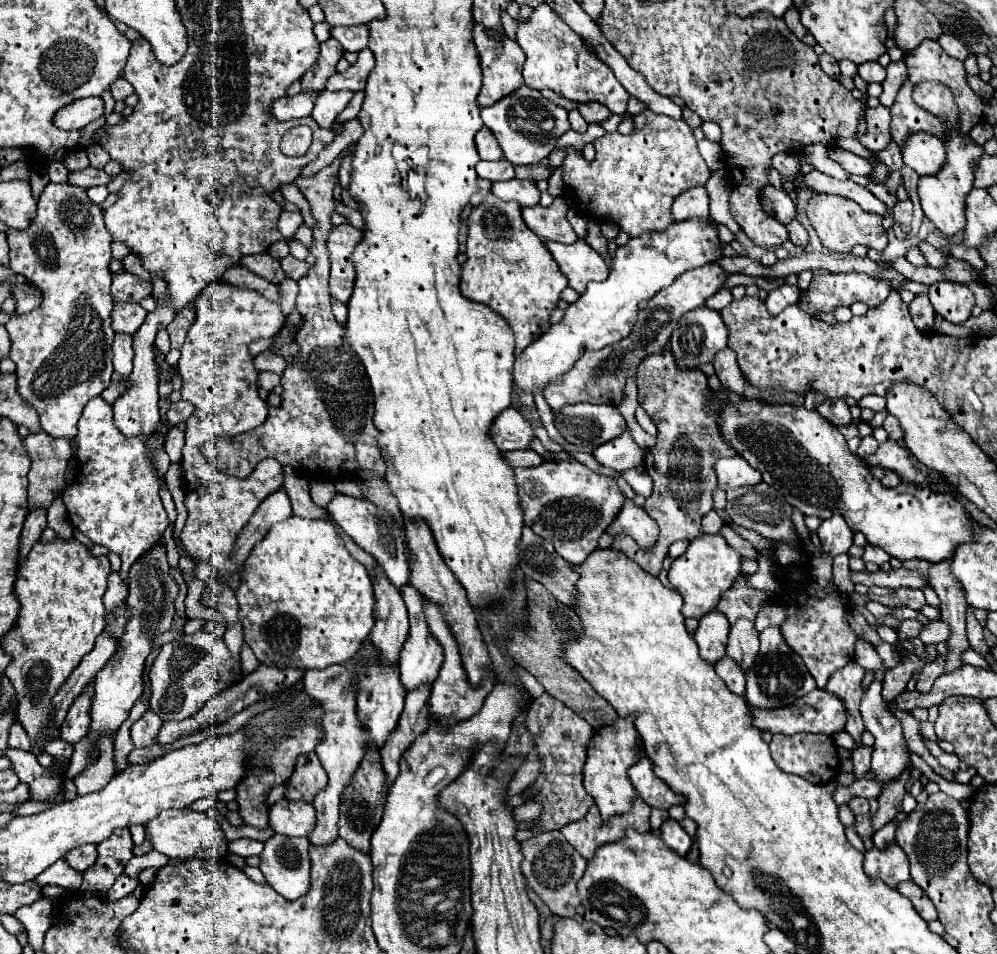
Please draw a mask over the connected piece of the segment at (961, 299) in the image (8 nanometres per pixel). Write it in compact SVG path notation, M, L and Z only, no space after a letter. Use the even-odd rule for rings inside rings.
M937 282L929 286L929 300L939 316L951 324L961 324L971 316L975 298L969 288L955 282Z

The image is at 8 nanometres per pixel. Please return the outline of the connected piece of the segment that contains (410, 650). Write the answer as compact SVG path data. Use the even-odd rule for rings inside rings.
M405 584L401 588L401 596L407 604L407 610L409 610L409 622L411 622L411 628L409 628L409 636L407 636L407 642L403 644L401 648L401 658L399 658L399 668L401 668L401 682L407 690L413 690L415 686L419 684L431 684L437 674L439 674L439 668L443 664L443 648L441 644L437 642L437 638L429 632L429 626L427 626L427 618L425 618L425 598L421 592L417 592L413 586Z

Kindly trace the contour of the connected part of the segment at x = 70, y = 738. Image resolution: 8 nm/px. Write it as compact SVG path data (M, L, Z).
M81 694L69 708L67 718L61 726L61 740L67 744L77 744L85 734L91 724L89 718L89 708L91 708L91 694Z

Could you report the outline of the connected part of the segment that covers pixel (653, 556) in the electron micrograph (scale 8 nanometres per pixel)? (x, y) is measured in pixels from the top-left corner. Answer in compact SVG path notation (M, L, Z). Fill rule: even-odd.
M669 344L657 352L651 354L647 358L641 360L639 368L637 368L637 386L639 386L639 404L645 408L645 412L657 422L657 444L655 448L645 452L645 470L653 480L653 494L647 498L645 502L645 510L649 516L653 516L653 520L659 526L659 540L655 544L653 550L643 552L639 550L639 546L635 546L633 538L627 536L615 536L613 548L621 550L627 558L631 558L633 562L637 562L645 572L651 572L653 576L657 576L661 572L661 562L667 556L667 548L677 542L677 540L693 540L701 534L701 518L713 510L713 490L717 488L717 476L715 476L715 456L719 456L719 452L723 452L723 456L735 456L735 452L731 450L731 446L727 446L719 434L719 426L717 426L717 412L719 412L719 400L713 398L713 392L707 386L707 376L701 370L687 370L687 368L679 368Z

